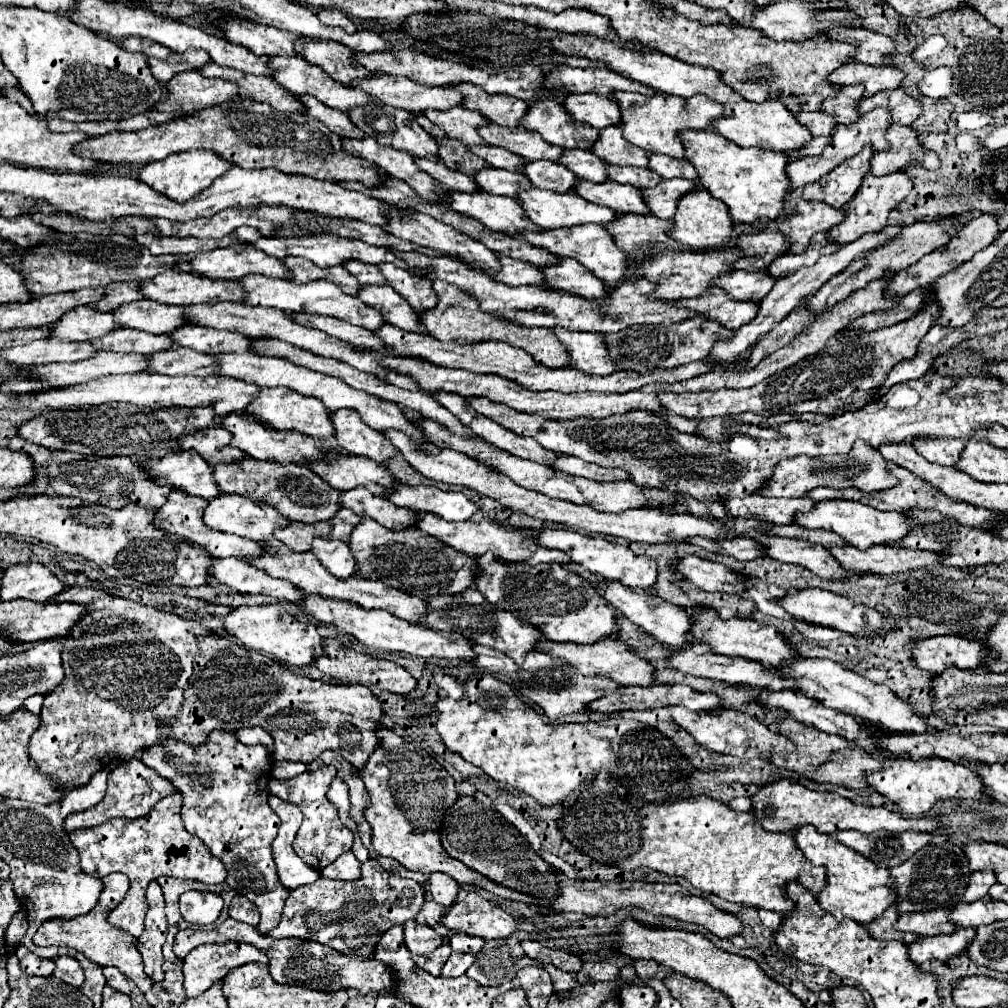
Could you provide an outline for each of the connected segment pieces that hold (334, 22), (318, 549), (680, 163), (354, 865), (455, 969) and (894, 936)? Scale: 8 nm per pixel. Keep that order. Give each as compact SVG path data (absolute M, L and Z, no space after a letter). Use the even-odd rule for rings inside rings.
M326 8L326 10L320 10L318 12L318 18L326 24L326 26L340 26L344 28L346 32L356 32L356 26L354 22L338 8Z
M316 538L312 552L322 562L322 566L340 580L346 580L346 578L358 574L358 566L354 562L354 556L350 554L348 544L344 544L340 540Z
M650 154L648 168L654 170L656 174L660 174L662 178L686 178L686 180L696 180L698 178L694 166L686 158Z
M344 852L340 858L336 858L334 864L326 866L320 872L324 878L332 880L358 880L360 878L360 862L352 852Z
M452 952L448 962L444 964L442 968L442 976L446 978L456 978L456 976L462 976L466 974L466 970L472 966L474 962L474 956L470 954L462 954L462 952Z
M890 908L890 910L886 910L886 914L880 914L878 918L874 918L874 922L870 922L870 926L866 926L866 930L876 940L900 940L904 944L912 944L918 936L916 934L898 934L898 930L894 930L896 920L898 920L898 912L896 912L896 908Z

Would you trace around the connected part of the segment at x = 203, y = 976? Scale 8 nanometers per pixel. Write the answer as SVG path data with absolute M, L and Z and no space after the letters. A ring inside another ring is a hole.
M200 946L184 958L184 988L188 998L206 992L214 982L226 978L226 974L248 962L266 964L266 954L254 950L254 946Z

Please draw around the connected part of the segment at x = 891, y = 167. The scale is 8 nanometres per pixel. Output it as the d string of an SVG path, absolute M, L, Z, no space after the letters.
M890 126L886 130L886 140L890 142L890 150L886 152L874 152L870 160L870 174L874 176L886 176L890 172L900 170L910 160L918 160L924 164L924 168L938 168L936 154L930 154L928 150L920 150L920 138L914 134L910 126Z

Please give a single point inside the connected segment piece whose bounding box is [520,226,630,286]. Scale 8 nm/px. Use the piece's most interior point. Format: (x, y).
(590, 245)

